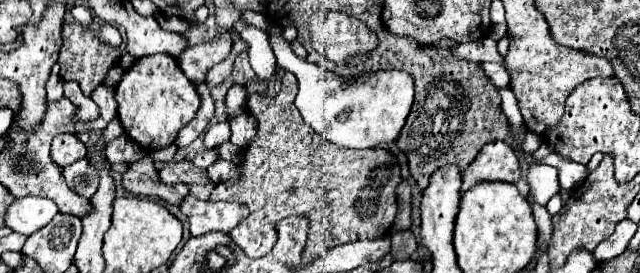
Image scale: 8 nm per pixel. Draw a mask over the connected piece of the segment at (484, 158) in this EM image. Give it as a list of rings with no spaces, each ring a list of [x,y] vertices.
[[[489,142],[481,148],[481,154],[469,164],[469,170],[463,174],[461,192],[469,190],[473,184],[483,180],[497,182],[517,182],[521,176],[519,160],[511,144],[507,142]]]

